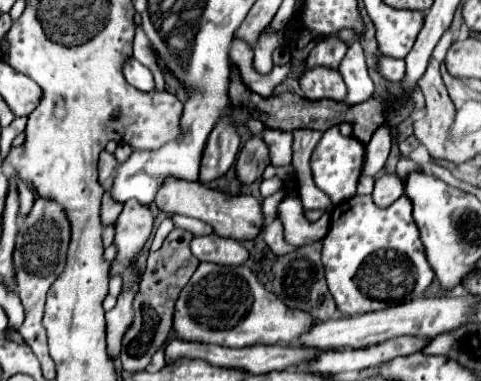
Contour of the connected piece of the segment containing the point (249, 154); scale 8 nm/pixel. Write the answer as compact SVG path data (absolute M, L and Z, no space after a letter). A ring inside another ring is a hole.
M253 136L245 142L237 158L237 178L243 184L251 184L253 180L263 176L263 170L269 166L269 150L261 136Z

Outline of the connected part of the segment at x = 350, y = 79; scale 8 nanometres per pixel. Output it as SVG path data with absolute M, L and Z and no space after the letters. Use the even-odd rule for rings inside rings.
M353 42L345 54L345 58L339 64L339 74L343 76L343 82L347 84L347 104L361 104L365 96L373 96L373 82L367 74L363 48L359 42Z

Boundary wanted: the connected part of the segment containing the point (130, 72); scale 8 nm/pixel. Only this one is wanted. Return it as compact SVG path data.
M131 58L125 66L125 76L127 80L141 92L151 92L155 90L155 80L153 80L153 74L151 70L147 70L141 62L137 62L135 58Z

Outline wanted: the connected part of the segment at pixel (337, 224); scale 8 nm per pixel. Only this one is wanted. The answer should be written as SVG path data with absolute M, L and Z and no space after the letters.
M353 196L331 210L331 230L323 240L323 268L329 292L341 314L355 316L399 304L405 296L421 296L435 274L427 264L419 230L411 216L411 200L401 196L389 208L377 208L371 196Z

